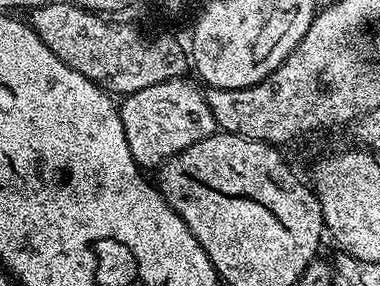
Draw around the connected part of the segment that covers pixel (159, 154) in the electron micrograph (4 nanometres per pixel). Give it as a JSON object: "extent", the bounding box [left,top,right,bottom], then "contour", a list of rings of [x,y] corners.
{"extent":[118,78,217,170],"contour":[[[188,78],[158,82],[154,86],[127,93],[119,101],[118,107],[130,154],[144,170],[159,169],[174,154],[217,131],[214,114],[210,114],[204,92],[196,89]]]}

